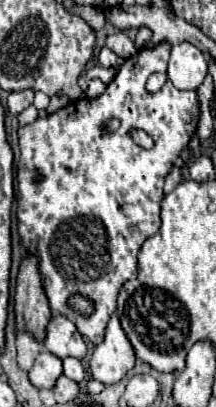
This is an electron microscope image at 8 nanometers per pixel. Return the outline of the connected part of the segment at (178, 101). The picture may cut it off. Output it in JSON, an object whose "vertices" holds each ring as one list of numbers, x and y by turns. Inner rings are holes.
{"vertices":[[165,41,151,49,141,49,119,67,115,79,107,85,101,97,77,99,47,117,37,117,31,125,19,127,21,159,17,163,17,229,21,243,25,249,35,249,51,313,73,321,77,331,95,345,103,341,107,321,117,309,117,295,123,283,137,277,137,253,141,245,159,231,165,175,171,171,173,161,189,145,197,129,199,101,195,91,175,89,171,81,165,81,157,93,145,89,151,73,167,73,169,53,171,45],[109,119,121,121,119,129,113,133,103,131,103,123],[131,127,147,131,155,141,153,149,141,149,135,145,129,137],[37,173,43,175,41,181,35,181],[75,291,95,301,95,313,91,313,91,317,79,317,69,309,67,297]]}

